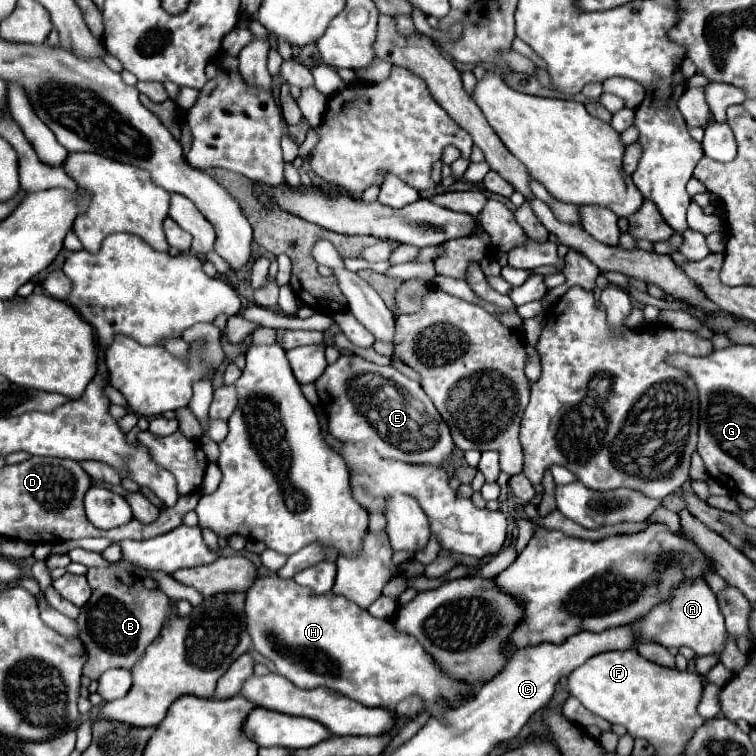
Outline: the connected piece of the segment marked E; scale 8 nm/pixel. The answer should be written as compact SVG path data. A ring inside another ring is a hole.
M342 354L334 364L328 364L324 374L314 382L320 396L322 408L328 416L330 434L346 444L372 446L382 458L402 460L406 464L422 466L440 466L444 458L450 456L454 442L448 430L448 424L442 420L432 400L426 396L422 386L408 376L400 374L394 366L378 366L364 360L358 354Z

